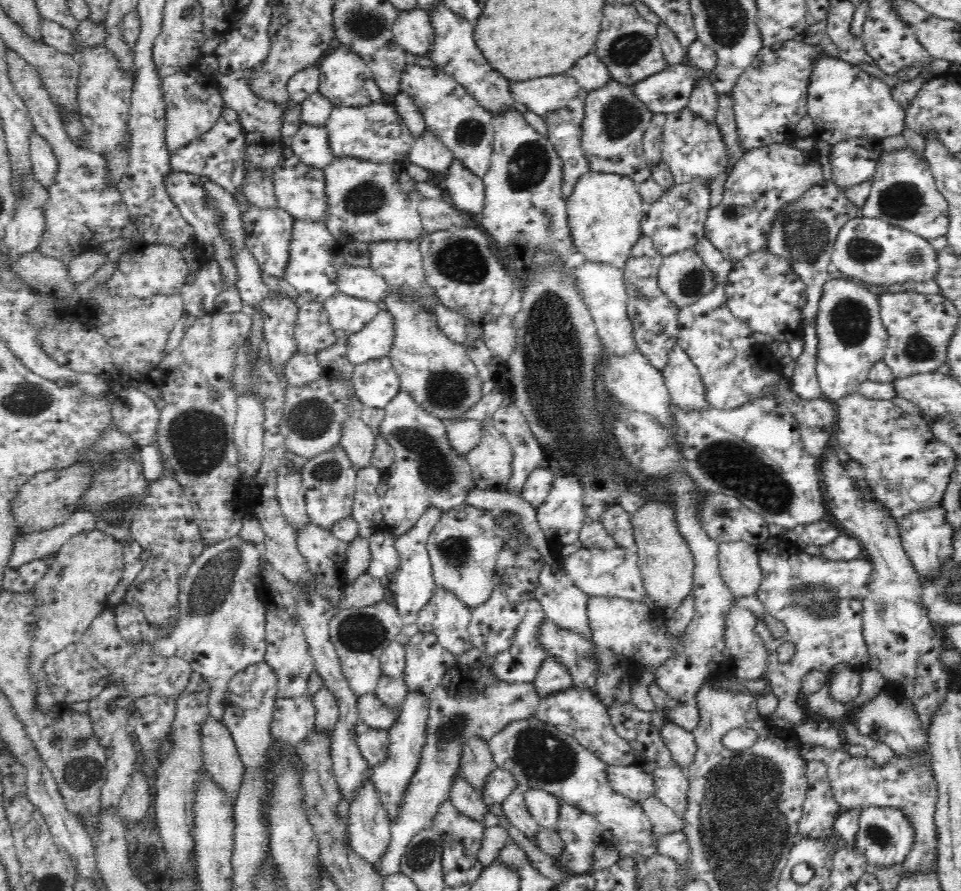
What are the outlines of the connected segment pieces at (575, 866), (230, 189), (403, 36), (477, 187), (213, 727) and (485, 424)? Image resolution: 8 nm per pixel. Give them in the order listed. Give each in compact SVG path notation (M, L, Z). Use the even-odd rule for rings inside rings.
M561 803L556 832L564 841L564 852L555 862L576 875L590 873L596 847L604 842L603 826L575 806Z
M224 108L214 126L206 134L194 138L180 150L172 152L172 169L178 172L190 172L199 178L208 178L228 193L235 194L245 182L244 168L244 132L239 122L238 113L233 109Z
M421 8L400 11L393 26L393 35L408 54L427 57L435 36L430 16Z
M454 159L450 166L441 184L446 198L464 214L480 216L485 197L483 181L470 173L458 159Z
M208 716L201 736L203 768L225 792L225 798L235 800L241 789L245 768L232 734L220 719Z
M491 418L482 421L482 438L465 456L472 467L476 488L507 490L512 476L513 450L508 438L494 428Z

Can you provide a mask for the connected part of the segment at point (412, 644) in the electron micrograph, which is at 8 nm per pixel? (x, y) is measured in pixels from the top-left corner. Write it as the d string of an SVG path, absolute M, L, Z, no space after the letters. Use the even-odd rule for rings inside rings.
M419 632L405 645L405 678L410 691L420 691L429 697L442 684L446 674L457 664L457 657L438 643L432 632Z

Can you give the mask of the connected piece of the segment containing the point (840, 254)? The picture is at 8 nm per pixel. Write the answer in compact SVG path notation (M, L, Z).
M858 216L849 220L838 233L831 265L845 278L862 284L902 284L914 280L922 282L934 279L939 266L937 251L928 240L899 226L888 224L879 218Z

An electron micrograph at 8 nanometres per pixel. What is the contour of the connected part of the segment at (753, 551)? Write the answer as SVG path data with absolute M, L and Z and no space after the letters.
M742 541L722 543L718 562L720 576L735 598L758 593L762 571L757 546Z

